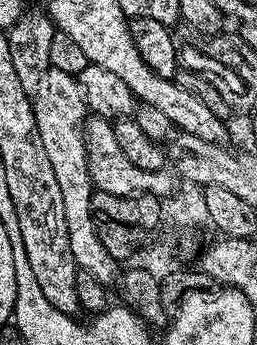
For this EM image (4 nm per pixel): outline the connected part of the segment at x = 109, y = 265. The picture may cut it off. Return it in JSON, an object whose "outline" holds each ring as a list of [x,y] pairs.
{"outline":[[[50,69],[43,76],[36,94],[32,95],[33,111],[35,112],[35,124],[39,124],[39,137],[43,140],[43,148],[51,159],[51,168],[55,171],[55,180],[59,183],[59,193],[63,196],[63,220],[67,220],[67,240],[71,240],[71,256],[75,256],[75,264],[78,270],[95,276],[107,288],[112,287],[119,278],[118,259],[103,248],[103,240],[99,240],[99,232],[95,232],[95,220],[91,216],[91,200],[95,193],[93,177],[89,171],[89,157],[85,147],[85,120],[87,111],[83,92],[79,88],[76,77],[67,72],[59,72]]]}

